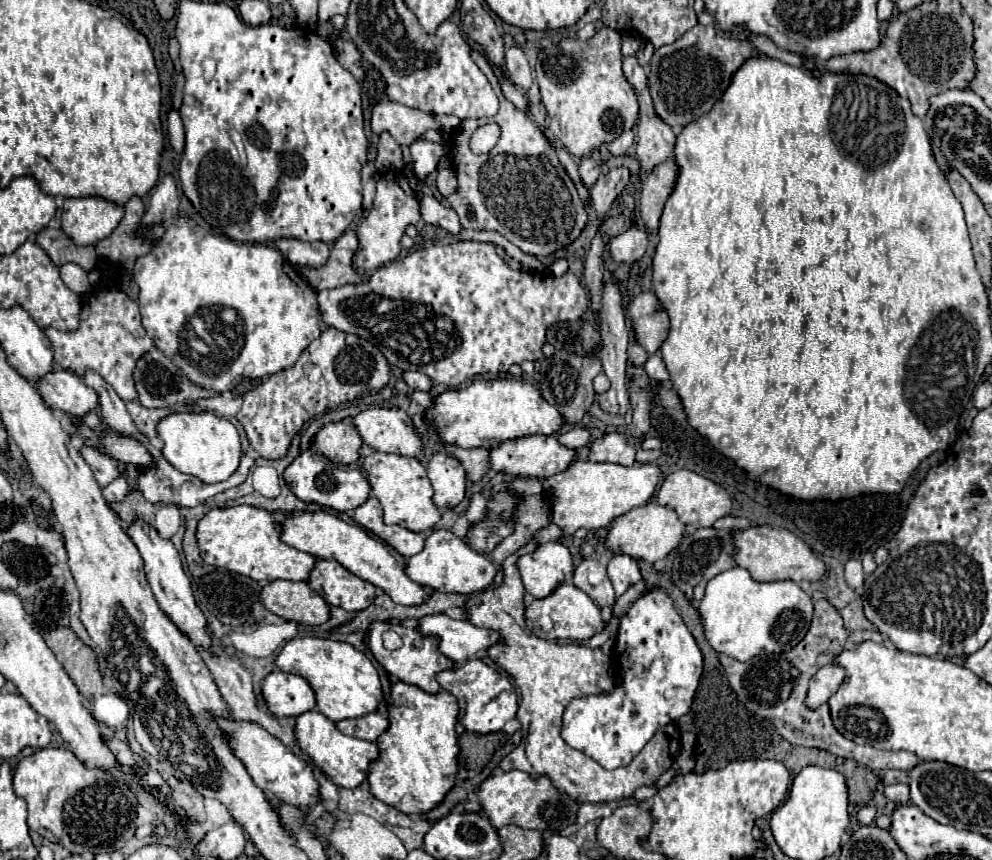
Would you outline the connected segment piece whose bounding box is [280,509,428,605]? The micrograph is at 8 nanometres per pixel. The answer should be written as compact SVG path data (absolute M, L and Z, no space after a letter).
M294 509L280 523L280 531L282 531L280 539L286 545L296 547L298 551L310 553L310 555L314 555L318 559L334 559L334 561L342 563L348 571L352 571L360 579L364 579L364 581L380 587L382 591L386 591L392 597L394 603L420 605L420 603L424 603L428 599L428 595L422 589L422 585L418 585L412 579L408 579L408 575L396 563L396 559L390 555L386 545L382 545L378 539L370 537L362 527L348 525L346 521L342 521L334 513L328 513L328 511L298 511L298 509Z

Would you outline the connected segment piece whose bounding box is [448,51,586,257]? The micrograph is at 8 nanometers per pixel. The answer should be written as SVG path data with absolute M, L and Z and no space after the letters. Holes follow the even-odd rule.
M472 51L472 59L492 83L500 99L500 109L494 117L488 119L462 121L460 133L456 133L456 141L452 141L452 155L460 179L460 189L448 197L448 203L458 213L464 229L498 231L520 251L536 257L548 257L576 241L586 225L584 203L580 201L572 179L560 165L544 133L530 121L524 111L518 111L502 95L498 77L494 75L486 55L480 51ZM488 121L498 123L502 127L502 135L488 155L474 155L470 151L470 137L478 125L484 125ZM468 209L474 209L474 221L466 217Z

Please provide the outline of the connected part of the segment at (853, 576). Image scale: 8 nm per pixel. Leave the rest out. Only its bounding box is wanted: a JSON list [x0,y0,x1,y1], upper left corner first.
[844,559,864,589]

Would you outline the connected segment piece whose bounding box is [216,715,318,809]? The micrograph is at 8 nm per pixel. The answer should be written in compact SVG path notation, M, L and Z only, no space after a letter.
M216 717L220 731L226 735L228 747L244 763L252 781L266 793L274 795L278 801L296 805L296 807L314 807L318 803L318 781L314 777L312 765L296 757L280 739L270 735L266 729L252 721L240 721L236 717Z

